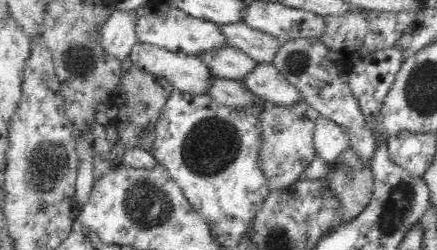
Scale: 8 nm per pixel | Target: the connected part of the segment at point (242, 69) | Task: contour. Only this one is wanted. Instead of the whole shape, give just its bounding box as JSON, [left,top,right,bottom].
[198,45,257,80]

